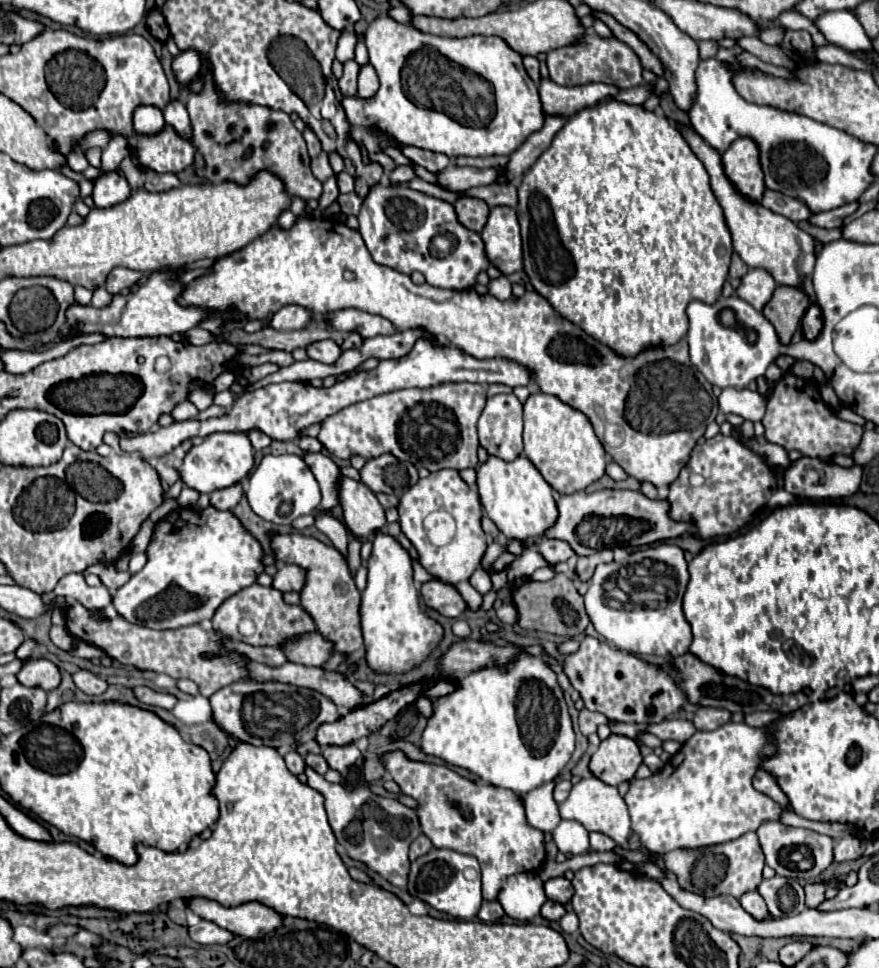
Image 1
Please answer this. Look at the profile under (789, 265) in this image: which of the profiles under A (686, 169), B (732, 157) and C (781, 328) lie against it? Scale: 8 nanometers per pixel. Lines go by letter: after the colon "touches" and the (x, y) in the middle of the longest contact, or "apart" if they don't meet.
A: touches (709, 183)
B: touches (733, 183)
C: touches (789, 285)

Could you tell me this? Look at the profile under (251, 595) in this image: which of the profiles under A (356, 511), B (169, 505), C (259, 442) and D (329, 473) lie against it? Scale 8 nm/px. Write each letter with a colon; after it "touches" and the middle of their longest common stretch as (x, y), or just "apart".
A: apart
B: apart
C: apart
D: apart

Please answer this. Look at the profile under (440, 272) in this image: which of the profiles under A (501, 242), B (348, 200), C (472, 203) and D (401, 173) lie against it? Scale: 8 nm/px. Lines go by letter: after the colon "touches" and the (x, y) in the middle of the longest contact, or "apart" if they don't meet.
A: touches (484, 249)
B: touches (360, 206)
C: touches (461, 222)
D: touches (395, 183)

